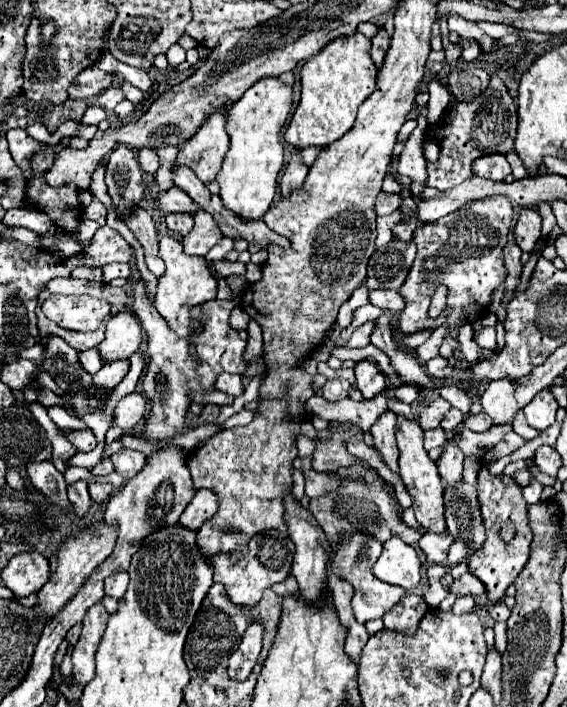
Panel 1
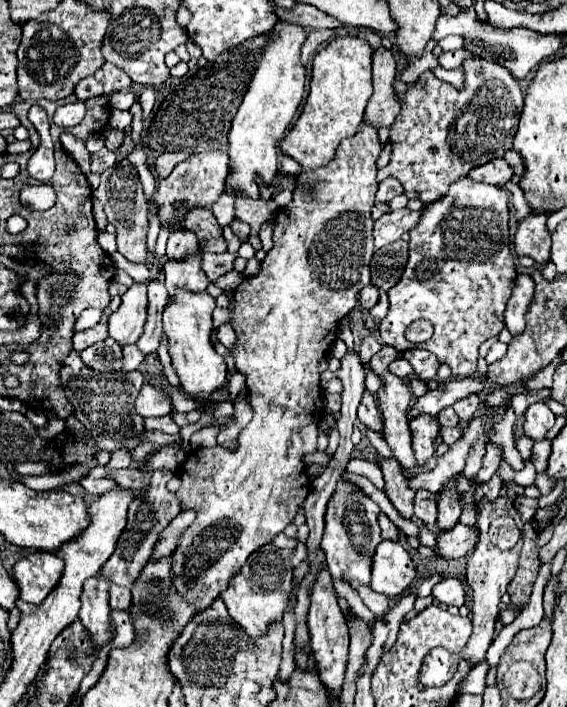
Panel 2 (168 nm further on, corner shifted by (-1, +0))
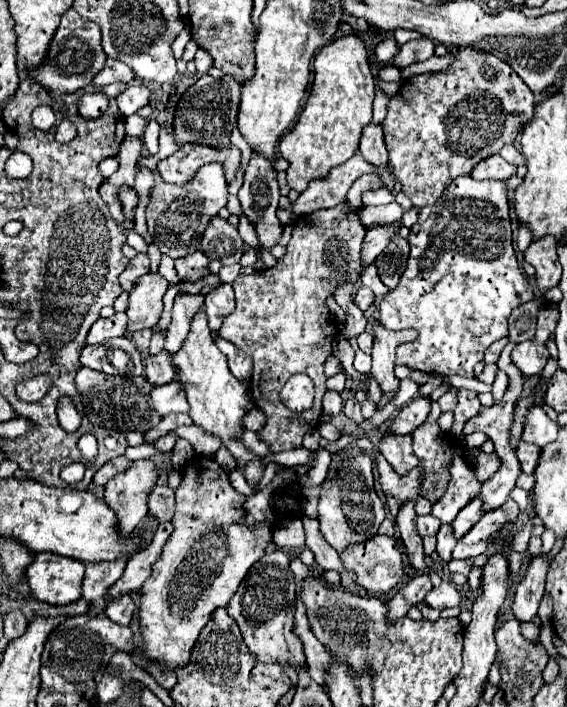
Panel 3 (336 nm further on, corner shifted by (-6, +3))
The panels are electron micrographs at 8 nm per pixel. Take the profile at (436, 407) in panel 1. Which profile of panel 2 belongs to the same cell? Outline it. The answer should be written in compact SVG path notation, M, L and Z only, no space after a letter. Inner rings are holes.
M423 414L411 420L411 436L413 436L413 450L415 460L419 466L423 466L433 454L435 454L435 438L437 438L439 424L431 420L431 416Z

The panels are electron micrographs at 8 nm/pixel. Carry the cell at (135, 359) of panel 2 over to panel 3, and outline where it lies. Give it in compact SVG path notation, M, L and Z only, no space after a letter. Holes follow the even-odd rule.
M148 329L148 331L136 331L136 333L132 335L132 341L134 341L134 345L136 345L138 351L142 351L142 353L148 351L150 335L152 335L152 329Z

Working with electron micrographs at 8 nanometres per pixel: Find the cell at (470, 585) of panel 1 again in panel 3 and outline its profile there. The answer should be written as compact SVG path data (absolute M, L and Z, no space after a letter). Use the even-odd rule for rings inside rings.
M442 581L438 587L434 587L426 595L426 605L436 607L436 609L446 609L446 607L458 607L460 605L460 591L452 581Z

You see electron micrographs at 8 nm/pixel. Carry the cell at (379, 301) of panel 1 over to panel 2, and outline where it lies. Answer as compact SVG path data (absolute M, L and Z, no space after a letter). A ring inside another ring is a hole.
M365 286L365 288L361 290L361 294L359 294L359 306L369 310L369 308L373 308L373 306L375 306L377 298L379 298L377 288L375 288L375 286Z

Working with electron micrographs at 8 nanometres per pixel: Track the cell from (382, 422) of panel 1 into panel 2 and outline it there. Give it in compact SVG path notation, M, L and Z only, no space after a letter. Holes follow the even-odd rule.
M381 460L379 462L385 476L385 494L389 496L395 510L405 518L413 518L413 496L415 492L407 488L407 478L401 474L401 466L397 460Z

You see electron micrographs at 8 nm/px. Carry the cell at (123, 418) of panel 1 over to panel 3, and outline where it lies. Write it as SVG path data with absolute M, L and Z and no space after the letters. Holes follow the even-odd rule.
M180 381L154 387L150 393L150 401L162 417L168 413L188 413L188 401L180 387Z

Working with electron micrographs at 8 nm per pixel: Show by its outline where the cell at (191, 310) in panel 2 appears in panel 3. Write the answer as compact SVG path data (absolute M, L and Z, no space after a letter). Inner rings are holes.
M196 311L194 313L194 317L190 321L190 333L182 341L180 351L174 355L174 367L176 367L178 381L182 383L184 393L188 397L188 403L190 403L190 411L188 413L190 413L194 425L202 427L208 433L218 435L222 439L222 443L232 451L232 455L236 457L238 465L246 467L246 481L252 487L256 487L256 483L262 477L260 457L256 457L242 443L236 441L240 437L240 429L242 429L240 419L254 407L254 403L252 403L248 387L242 385L230 373L230 369L226 365L226 355L212 341L210 329L208 329L206 311Z

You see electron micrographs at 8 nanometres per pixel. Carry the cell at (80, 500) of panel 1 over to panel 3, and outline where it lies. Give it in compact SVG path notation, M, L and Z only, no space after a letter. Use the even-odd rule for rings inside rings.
M154 329L154 333L152 333L152 339L150 339L150 355L154 355L154 353L158 353L158 351L162 351L162 349L164 349L166 335L168 335L168 331L166 331L166 329L164 329L164 331L158 331L158 329Z

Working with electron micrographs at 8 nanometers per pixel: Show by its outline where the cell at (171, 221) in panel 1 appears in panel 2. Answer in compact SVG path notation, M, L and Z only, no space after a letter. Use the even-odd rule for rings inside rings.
M177 230L169 234L167 242L167 258L183 260L185 256L193 256L197 252L197 238L189 230Z

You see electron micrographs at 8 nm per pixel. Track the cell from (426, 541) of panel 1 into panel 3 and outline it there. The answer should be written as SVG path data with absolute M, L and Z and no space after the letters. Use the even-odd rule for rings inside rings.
M508 499L502 507L494 509L494 511L488 511L462 539L460 543L464 545L476 545L488 537L496 537L498 531L502 529L504 523L508 521L516 521L518 517L518 505L514 499Z

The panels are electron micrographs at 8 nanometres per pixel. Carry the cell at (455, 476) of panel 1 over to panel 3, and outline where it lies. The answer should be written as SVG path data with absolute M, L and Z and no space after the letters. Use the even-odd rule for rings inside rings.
M442 523L440 531L438 531L438 555L444 559L444 561L450 561L452 559L452 549L456 545L456 535L454 535L454 527L450 523Z

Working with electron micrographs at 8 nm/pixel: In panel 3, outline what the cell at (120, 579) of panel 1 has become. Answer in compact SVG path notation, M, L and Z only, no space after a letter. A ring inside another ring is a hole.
M120 595L120 597L114 597L108 607L106 607L106 615L120 623L120 625L130 625L130 619L132 619L132 613L136 611L136 605L132 603L132 599L128 595Z

